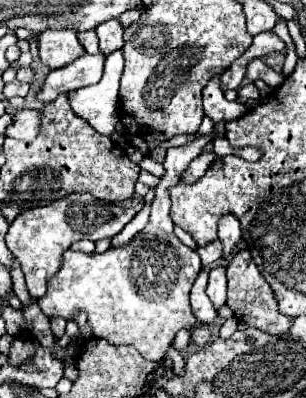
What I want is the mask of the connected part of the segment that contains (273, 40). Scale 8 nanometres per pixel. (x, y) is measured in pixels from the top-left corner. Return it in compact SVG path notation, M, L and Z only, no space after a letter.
M260 32L254 36L252 46L240 58L244 60L244 66L248 66L250 60L262 58L268 52L282 52L284 48L286 48L286 44L274 32Z

